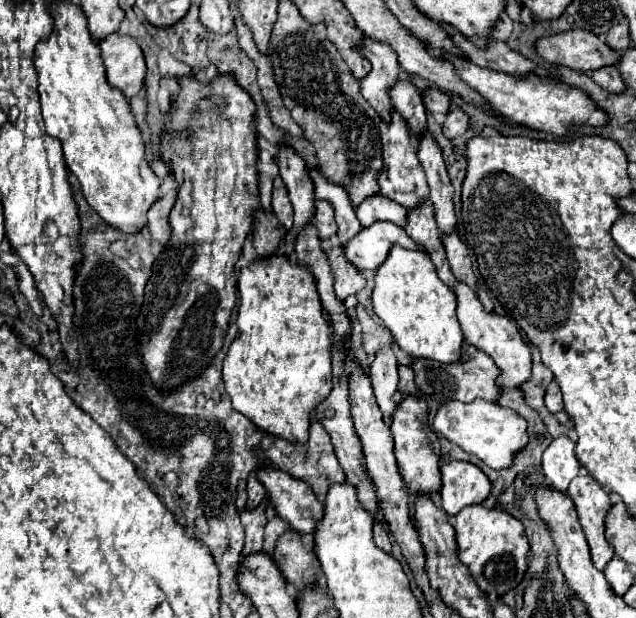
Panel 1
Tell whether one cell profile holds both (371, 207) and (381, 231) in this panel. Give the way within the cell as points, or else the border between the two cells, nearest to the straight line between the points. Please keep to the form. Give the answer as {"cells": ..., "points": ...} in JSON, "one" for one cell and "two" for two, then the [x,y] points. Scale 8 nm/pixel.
{"cells":"two","points":[[362,228],[367,228],[368,226],[371,226],[373,223],[379,221],[393,222],[394,224],[396,224],[396,226],[403,227]]}

